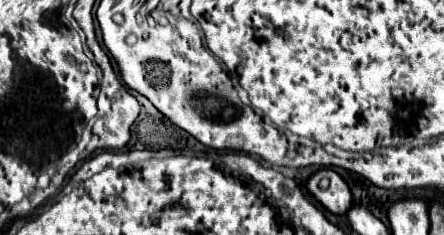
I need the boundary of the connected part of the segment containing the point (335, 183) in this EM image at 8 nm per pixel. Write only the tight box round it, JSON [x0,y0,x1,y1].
[307,169,353,215]

